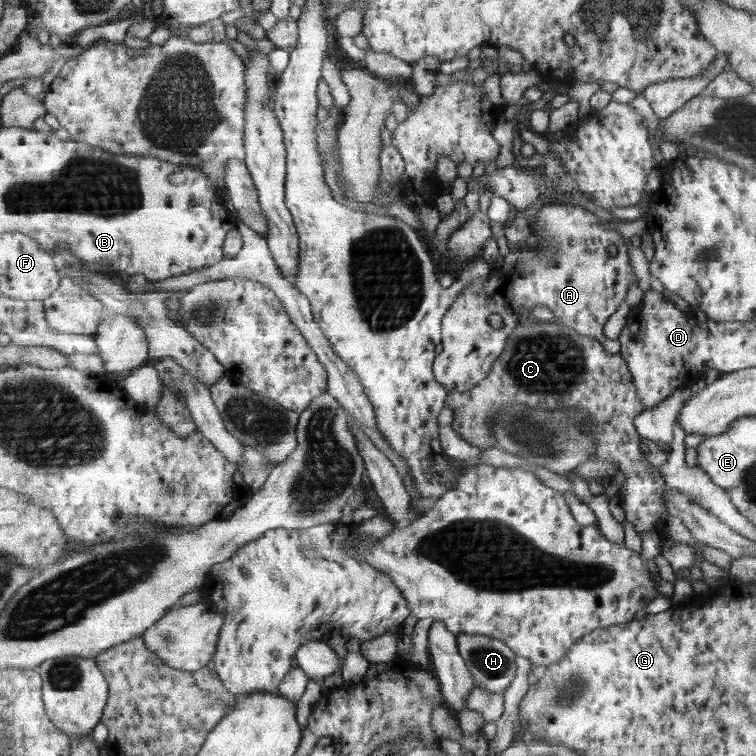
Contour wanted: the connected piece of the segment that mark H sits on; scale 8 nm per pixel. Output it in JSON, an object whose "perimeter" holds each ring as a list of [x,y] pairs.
{"perimeter":[[[463,633],[458,636],[458,646],[477,684],[485,685],[489,692],[494,693],[506,691],[512,685],[517,674],[516,651],[505,641],[489,635]]]}

